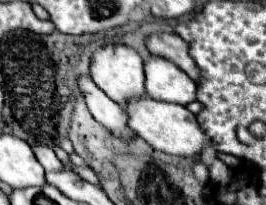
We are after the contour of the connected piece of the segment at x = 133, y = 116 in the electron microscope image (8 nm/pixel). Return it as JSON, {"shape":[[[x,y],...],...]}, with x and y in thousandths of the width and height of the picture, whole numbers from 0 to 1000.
{"shape":[[[523,468],[523,478],[500,478],[492,507],[477,507],[470,546],[477,546],[477,615],[523,673],[538,673],[553,702],[568,702],[583,732],[688,761],[688,771],[726,771],[733,751],[756,751],[763,722],[778,712],[778,673],[748,634],[733,566],[695,517],[598,498],[560,468]]]}

